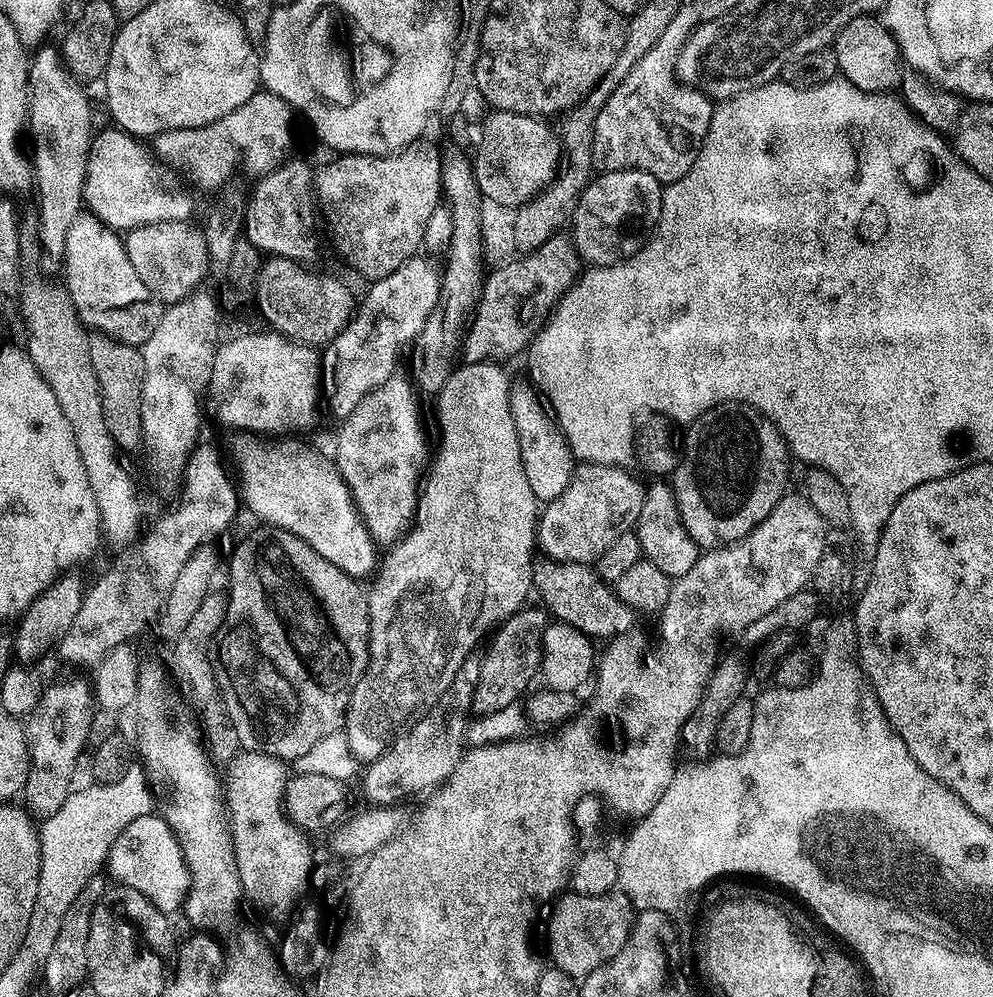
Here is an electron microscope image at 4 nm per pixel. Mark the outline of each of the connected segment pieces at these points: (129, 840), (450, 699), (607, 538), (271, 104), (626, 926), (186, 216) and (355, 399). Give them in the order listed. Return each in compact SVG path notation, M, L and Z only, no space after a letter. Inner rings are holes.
M159 814L134 818L134 822L118 834L108 850L106 868L109 868L107 871L117 885L138 890L138 894L145 896L158 911L165 914L179 913L183 909L188 888L192 885L182 846L167 819Z
M479 655L468 656L454 682L446 694L438 698L435 706L429 708L381 756L365 767L368 769L364 772L364 796L369 800L369 805L399 804L407 801L407 796L423 797L441 784L448 783L466 751L465 736L474 712L474 690L480 677L480 662Z
M603 464L575 467L567 490L545 505L537 523L537 545L549 561L594 564L615 539L635 527L646 490L627 472L623 467Z
M258 90L238 110L226 114L226 118L218 118L218 122L210 122L201 128L179 128L163 132L158 138L159 153L171 164L181 164L184 168L189 168L198 179L204 180L205 184L219 190L233 179L232 171L236 168L236 163L241 160L242 163L248 164L248 168L255 174L272 172L278 165L284 163L288 152L292 148L292 116L294 110L278 94L267 90Z
M619 890L608 891L602 896L567 895L561 895L551 905L548 956L552 959L549 961L566 974L583 978L598 970L598 966L610 962L610 958L614 958L614 954L626 946L626 938L632 933L634 909L630 898Z
M109 126L105 132L97 131L92 141L92 148L88 151L88 173L84 179L84 199L83 203L86 205L87 211L91 213L97 220L107 228L113 230L127 230L129 228L137 228L138 226L146 226L154 222L166 222L167 220L182 220L185 222L191 221L192 217L192 200L186 193L180 189L180 180L175 176L173 169L155 151L153 153L147 148L143 139L131 136L129 132L123 131L115 126Z
M424 254L412 256L394 274L381 280L373 280L367 285L368 293L355 305L355 311L348 319L348 324L326 345L322 352L322 380L326 392L332 395L332 412L338 418L351 415L362 400L376 388L380 388L391 376L397 375L396 363L400 355L405 355L406 349L415 340L416 335L426 326L426 318L435 310L440 302L441 273L427 260Z

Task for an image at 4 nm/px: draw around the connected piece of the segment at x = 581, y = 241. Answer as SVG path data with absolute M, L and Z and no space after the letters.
M642 170L600 172L580 192L578 206L570 221L570 239L585 265L605 268L629 260L642 250L656 230L663 214L664 188L654 174Z

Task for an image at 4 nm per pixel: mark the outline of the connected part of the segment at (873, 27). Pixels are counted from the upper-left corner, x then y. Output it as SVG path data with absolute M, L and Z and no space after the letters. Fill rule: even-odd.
M872 14L854 18L836 35L834 41L836 61L840 67L839 75L849 80L863 92L887 93L900 80L902 55L892 37L892 32L884 25L883 19Z

